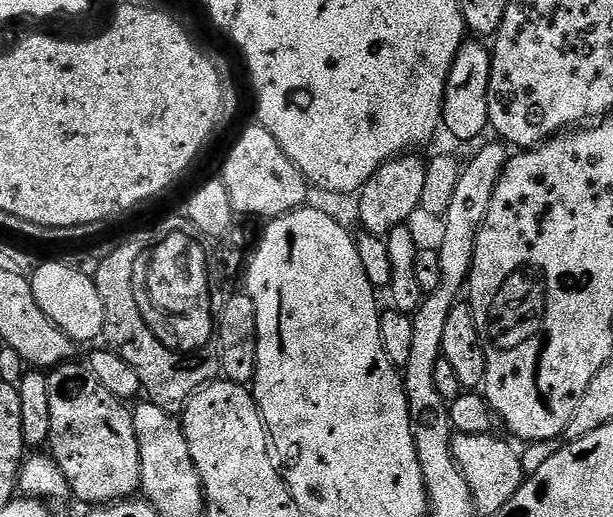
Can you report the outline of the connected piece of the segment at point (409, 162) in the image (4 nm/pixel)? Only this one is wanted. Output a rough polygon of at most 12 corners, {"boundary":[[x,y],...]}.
{"boundary":[[385,163],[359,190],[363,232],[387,238],[411,222],[428,165]]}

